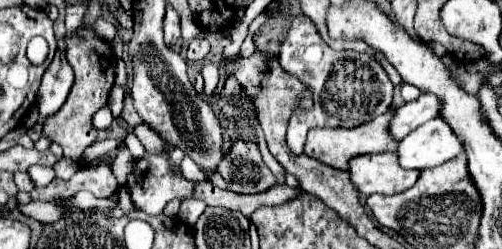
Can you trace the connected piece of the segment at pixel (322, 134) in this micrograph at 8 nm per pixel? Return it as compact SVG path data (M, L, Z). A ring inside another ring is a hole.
M391 107L387 113L375 117L369 123L363 123L359 127L353 129L311 129L307 143L305 143L305 155L319 159L325 165L331 165L335 169L347 169L347 161L351 161L351 157L359 157L363 153L383 153L383 151L395 151L399 147L399 141L395 141L395 137L391 137L391 113L395 113L395 109Z

